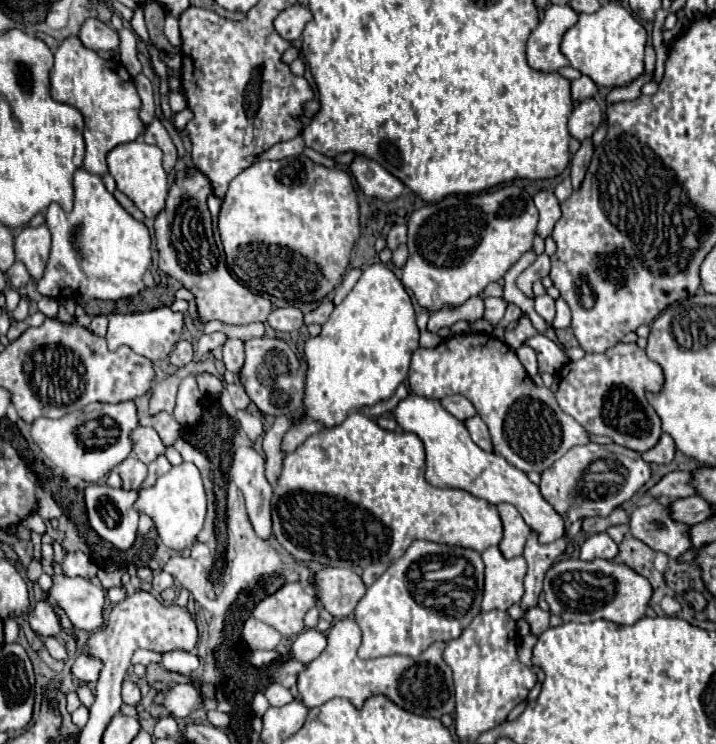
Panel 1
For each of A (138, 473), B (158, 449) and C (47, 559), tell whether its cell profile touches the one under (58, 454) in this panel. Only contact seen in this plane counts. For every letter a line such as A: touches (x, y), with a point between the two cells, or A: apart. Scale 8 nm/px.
A: touches (123, 460)
B: touches (133, 440)
C: apart

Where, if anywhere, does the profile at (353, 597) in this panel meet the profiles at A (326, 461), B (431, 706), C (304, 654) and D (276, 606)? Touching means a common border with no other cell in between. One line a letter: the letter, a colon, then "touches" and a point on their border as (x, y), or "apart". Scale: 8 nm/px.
A: touches (338, 566)
B: touches (343, 617)
C: apart
D: touches (315, 594)

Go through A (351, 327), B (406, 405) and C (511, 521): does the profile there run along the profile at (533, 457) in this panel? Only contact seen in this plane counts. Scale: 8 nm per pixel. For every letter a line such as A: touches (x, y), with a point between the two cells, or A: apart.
A: touches (410, 363)
B: touches (509, 463)
C: apart

